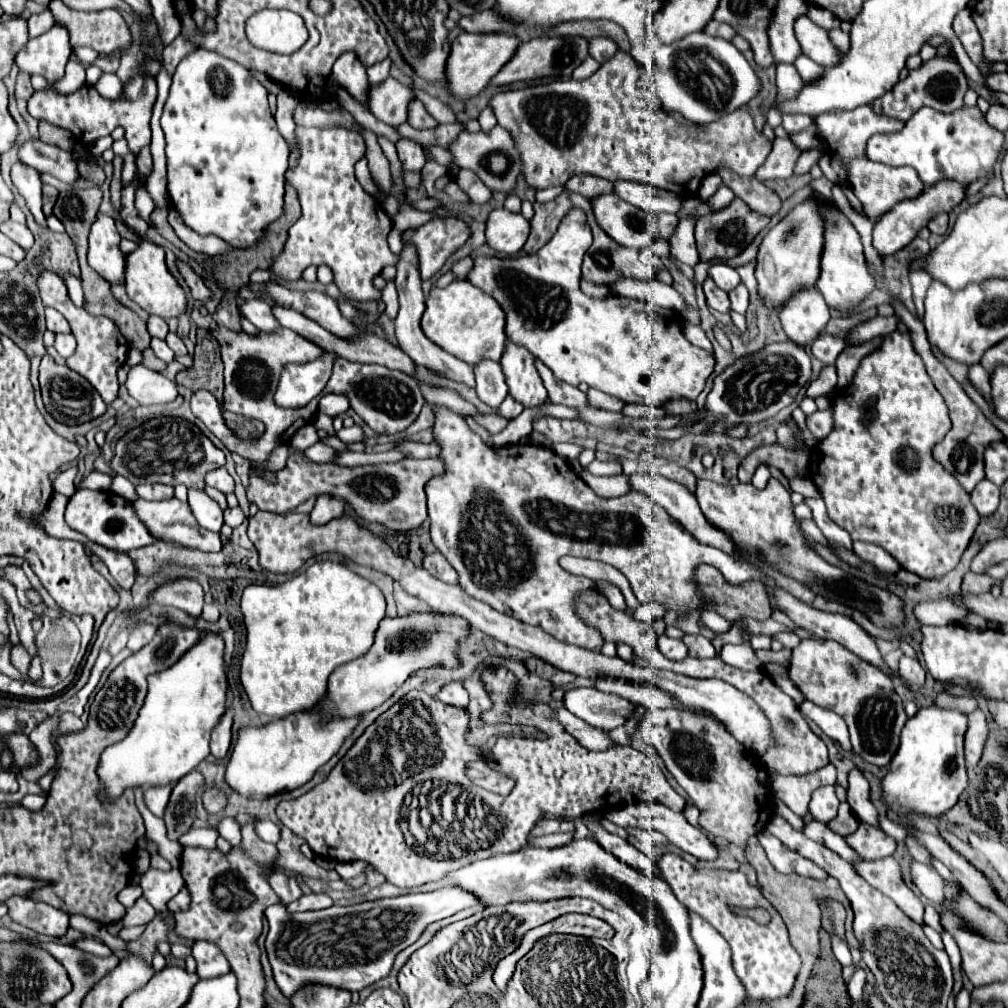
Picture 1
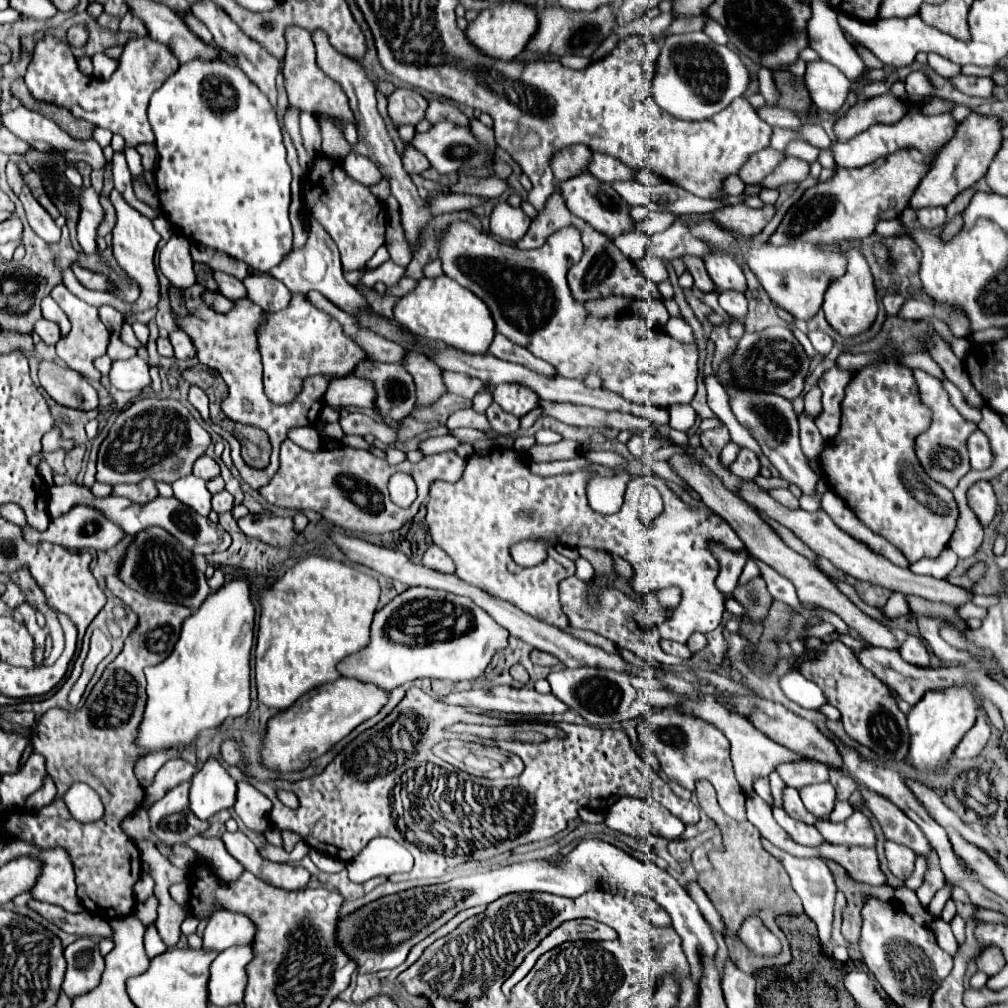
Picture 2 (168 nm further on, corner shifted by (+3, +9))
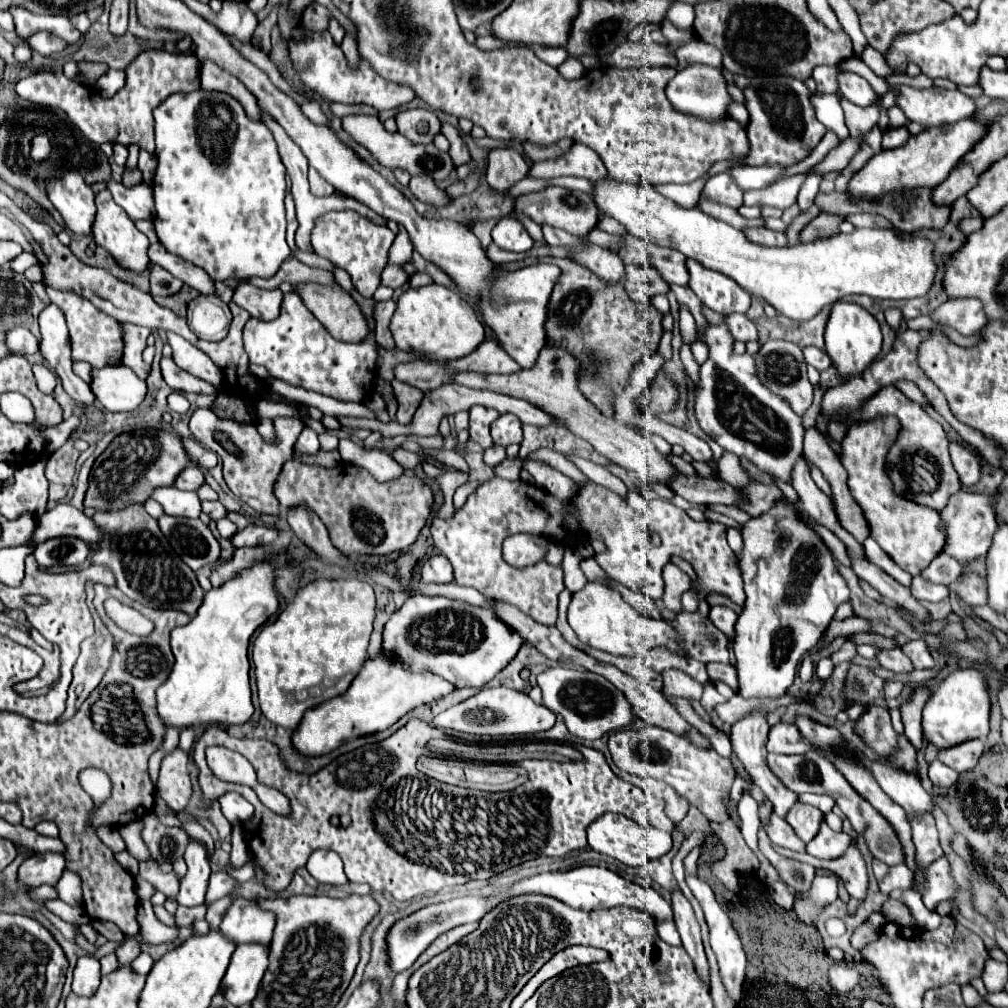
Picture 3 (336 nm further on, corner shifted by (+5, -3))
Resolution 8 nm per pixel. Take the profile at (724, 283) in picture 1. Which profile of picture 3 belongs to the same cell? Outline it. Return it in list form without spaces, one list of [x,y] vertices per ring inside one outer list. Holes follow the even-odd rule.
[[[689,259],[689,287],[695,291],[695,295],[703,301],[705,307],[729,315],[729,313],[745,313],[751,305],[751,295],[741,289],[731,277],[725,277],[723,273],[705,269],[701,263]]]

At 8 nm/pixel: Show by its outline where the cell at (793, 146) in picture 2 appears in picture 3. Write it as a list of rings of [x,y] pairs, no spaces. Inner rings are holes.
[[[735,165],[729,167],[731,177],[743,187],[743,189],[761,189],[767,185],[773,185],[777,177],[785,171],[783,165],[765,165],[765,167],[749,167],[749,165]]]

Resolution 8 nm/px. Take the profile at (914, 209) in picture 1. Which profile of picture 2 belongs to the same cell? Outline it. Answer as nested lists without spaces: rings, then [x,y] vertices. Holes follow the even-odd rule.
[[[973,111],[965,121],[961,121],[959,133],[955,133],[955,137],[951,139],[951,145],[947,145],[947,149],[943,149],[943,153],[939,153],[939,157],[935,157],[931,171],[915,189],[909,207],[913,207],[913,209],[927,207],[927,205],[945,207],[953,201],[955,195],[959,195],[961,191],[965,191],[967,187],[977,183],[987,173],[989,163],[993,161],[995,153],[1001,147],[1001,141],[1003,141],[1001,129],[1003,129],[1003,123],[995,115],[979,115]]]

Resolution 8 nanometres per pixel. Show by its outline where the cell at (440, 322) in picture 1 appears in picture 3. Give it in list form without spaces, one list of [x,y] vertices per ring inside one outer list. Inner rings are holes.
[[[437,283],[421,289],[409,289],[399,297],[397,311],[391,317],[391,333],[399,349],[451,361],[473,353],[477,345],[485,341],[485,329],[479,323],[473,307],[457,291]]]

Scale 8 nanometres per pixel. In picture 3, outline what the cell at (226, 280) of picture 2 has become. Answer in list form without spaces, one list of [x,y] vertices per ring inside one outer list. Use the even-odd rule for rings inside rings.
[[[153,243],[149,247],[149,259],[151,259],[151,263],[165,267],[169,273],[173,273],[175,277],[179,277],[183,283],[197,289],[199,293],[215,295],[213,279],[205,273],[205,269],[201,269],[201,267],[197,267],[193,263],[187,263],[187,261],[179,259],[177,255],[165,251],[161,243]]]

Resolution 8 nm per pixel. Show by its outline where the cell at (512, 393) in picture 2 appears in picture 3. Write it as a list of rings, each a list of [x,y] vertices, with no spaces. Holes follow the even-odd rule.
[[[501,413],[491,425],[491,437],[495,443],[501,443],[501,445],[521,443],[523,429],[521,429],[519,417],[515,417],[513,413]]]

